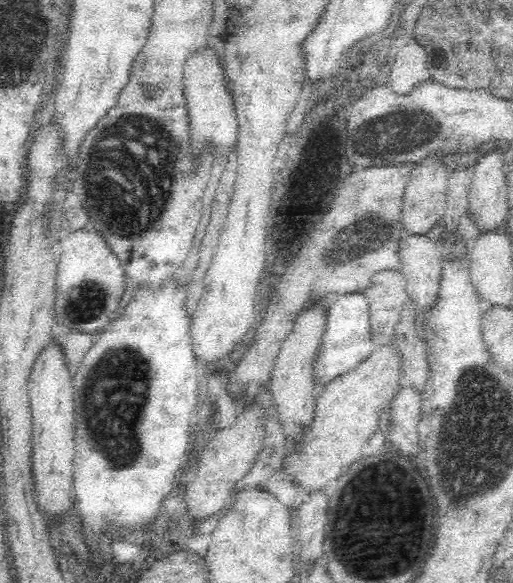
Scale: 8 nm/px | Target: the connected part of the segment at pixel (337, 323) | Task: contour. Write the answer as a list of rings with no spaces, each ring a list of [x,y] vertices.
[[[347,294],[339,296],[337,302],[333,302],[327,308],[325,322],[323,322],[322,334],[319,338],[319,346],[315,359],[311,364],[311,376],[317,384],[317,390],[329,384],[333,378],[353,370],[375,346],[371,344],[369,334],[369,310],[367,310],[367,298],[363,294]]]

